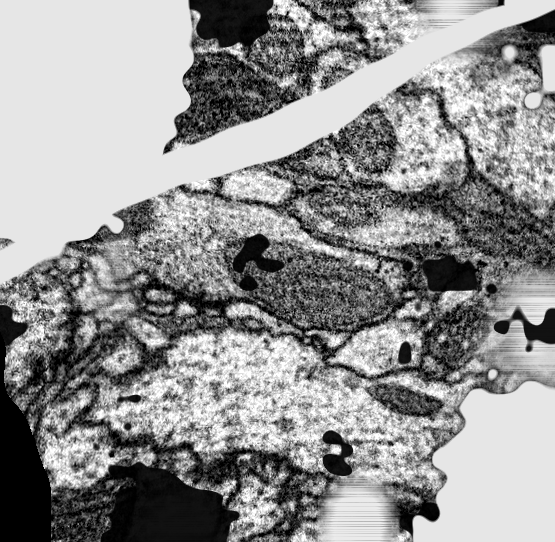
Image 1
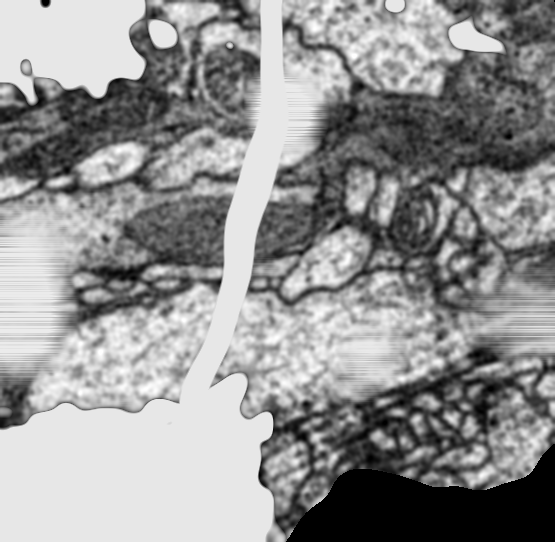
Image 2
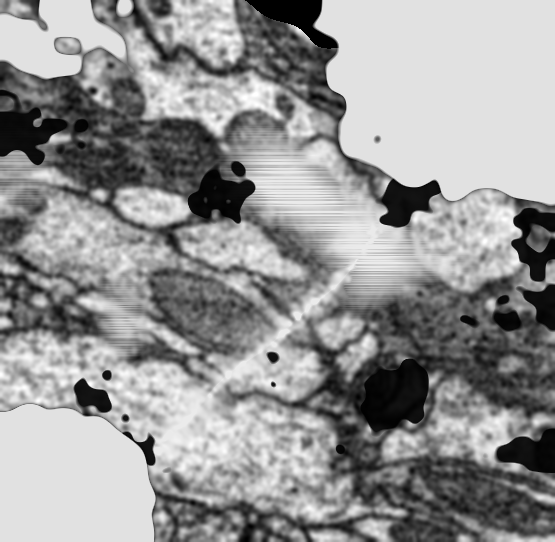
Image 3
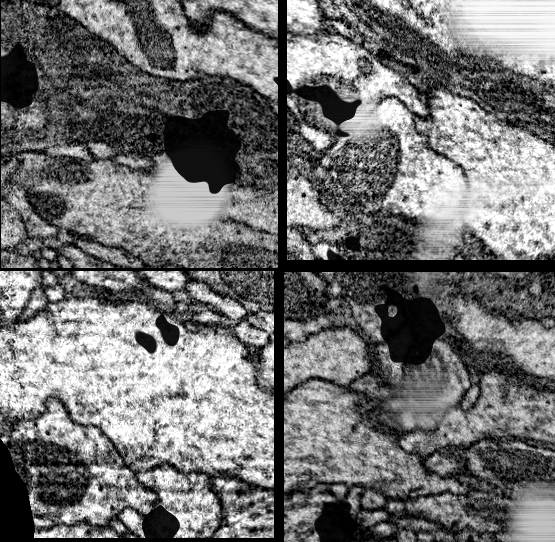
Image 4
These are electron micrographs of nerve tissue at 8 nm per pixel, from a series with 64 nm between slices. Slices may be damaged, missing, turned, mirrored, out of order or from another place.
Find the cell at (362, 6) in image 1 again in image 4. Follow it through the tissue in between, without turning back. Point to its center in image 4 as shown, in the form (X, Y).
(525, 198)

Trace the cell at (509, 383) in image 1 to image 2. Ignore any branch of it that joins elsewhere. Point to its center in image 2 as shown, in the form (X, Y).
(484, 281)

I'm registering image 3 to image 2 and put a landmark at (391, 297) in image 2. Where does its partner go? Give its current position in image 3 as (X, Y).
(327, 439)

